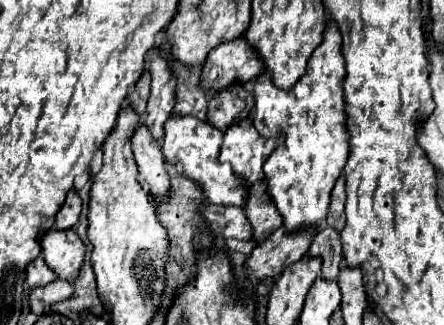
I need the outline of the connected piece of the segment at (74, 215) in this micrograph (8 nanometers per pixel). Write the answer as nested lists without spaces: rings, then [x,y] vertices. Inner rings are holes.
[[[73,191],[71,195],[67,195],[67,201],[63,203],[63,207],[55,217],[55,229],[71,229],[77,223],[79,213],[81,213],[81,199]]]

